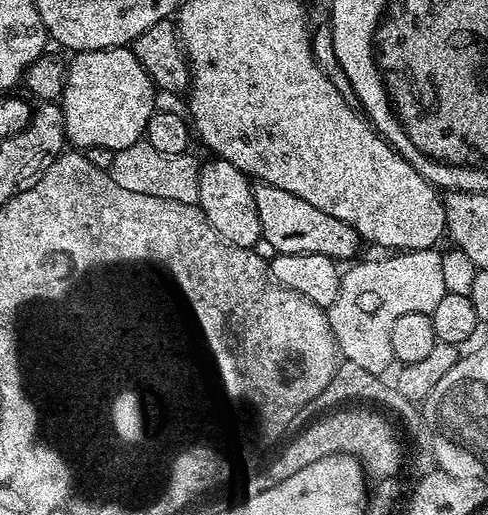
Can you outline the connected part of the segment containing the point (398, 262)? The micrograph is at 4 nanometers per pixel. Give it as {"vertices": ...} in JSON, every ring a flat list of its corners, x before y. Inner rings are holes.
{"vertices":[[437,248,407,250,395,253,386,261,368,262,361,260,360,265,353,264,353,269,345,268,340,278,338,299,327,306,328,322,336,336,343,360,358,363,363,370,380,374,383,369,393,364,392,348,390,347,391,328,401,315,412,313,432,313,438,307,439,300,446,292,467,293,470,280,470,262,468,256,461,249,449,248,444,258,437,252]]}

